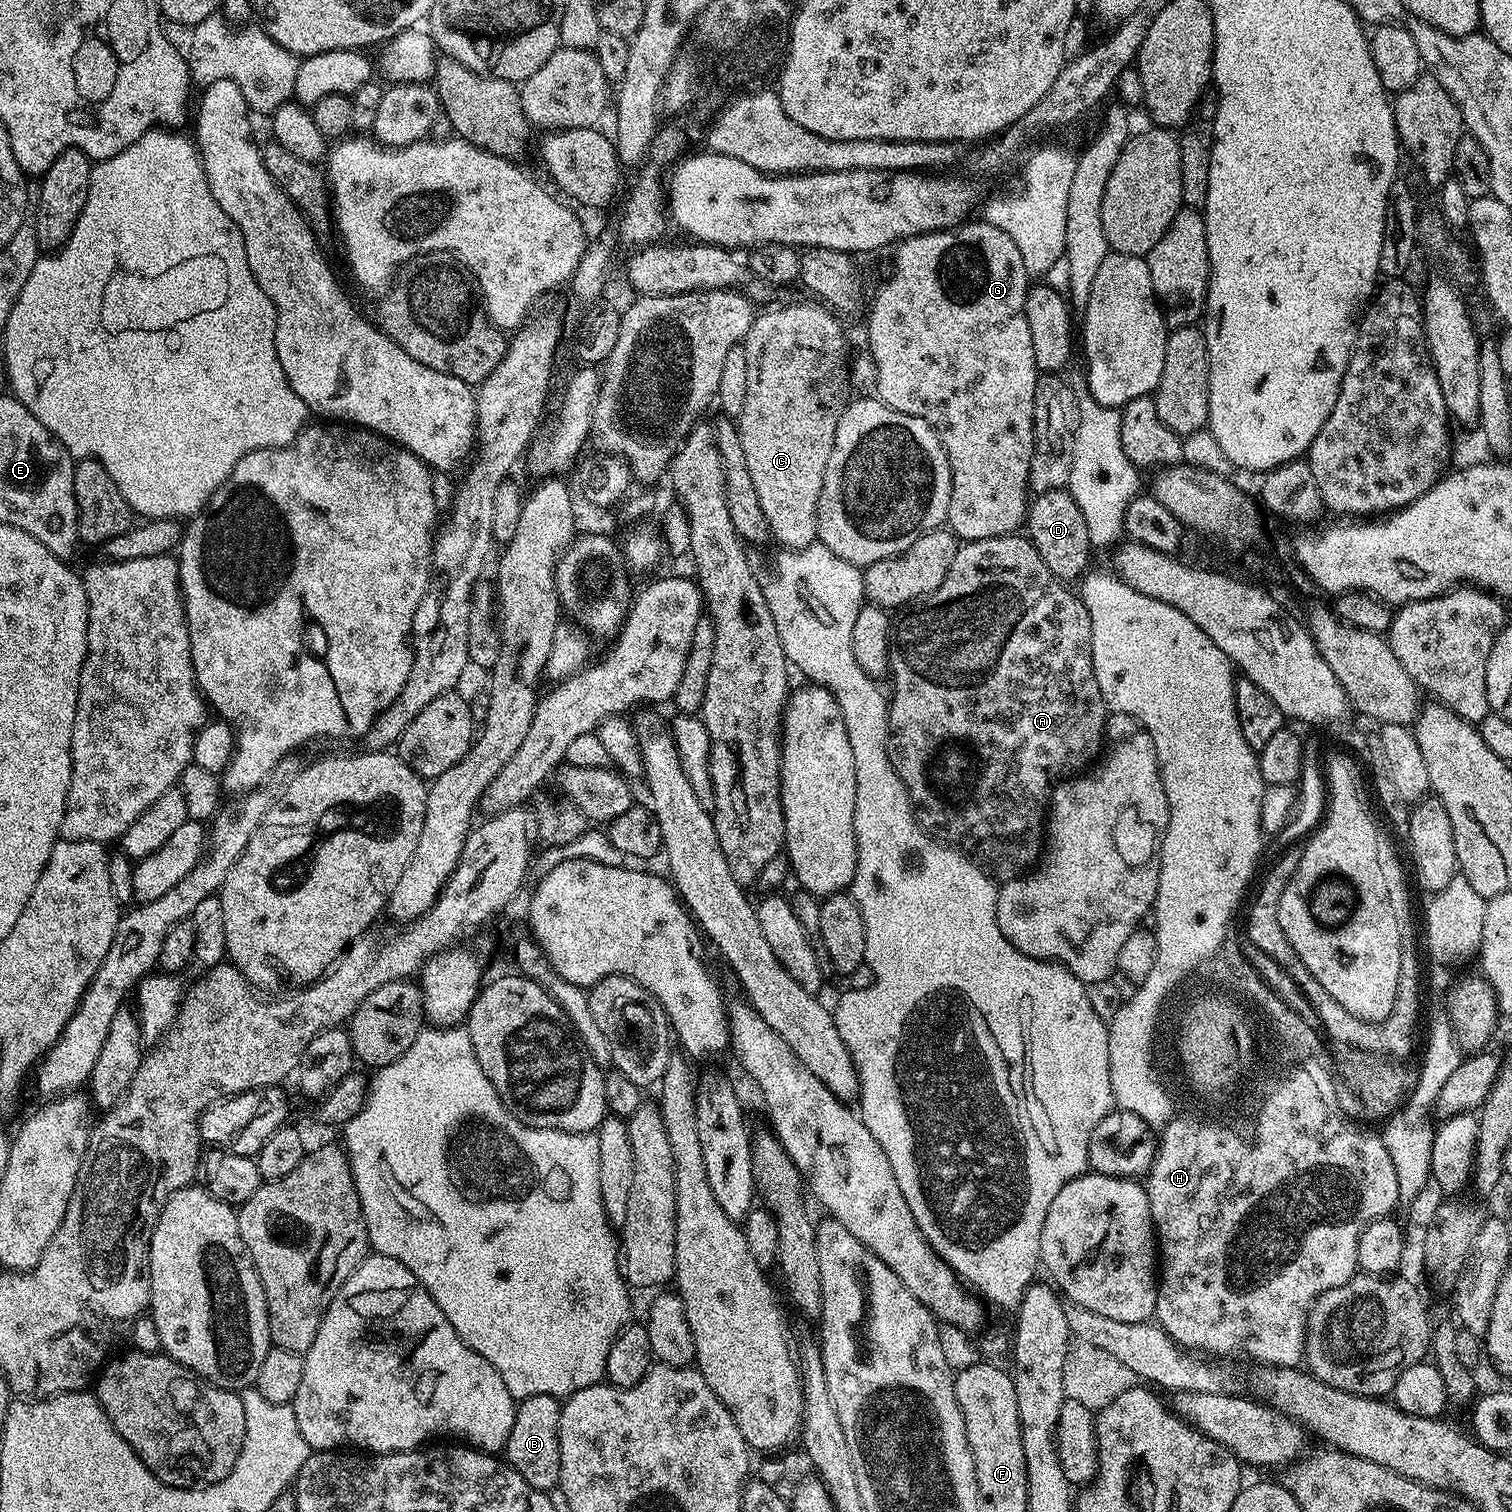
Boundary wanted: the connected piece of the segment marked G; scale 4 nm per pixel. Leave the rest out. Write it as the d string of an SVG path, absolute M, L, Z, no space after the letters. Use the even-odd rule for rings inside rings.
M965 222L942 232L927 232L912 236L895 245L892 256L892 273L888 281L876 292L876 302L872 306L872 318L868 322L868 347L866 352L872 357L876 367L875 395L886 406L899 412L922 418L936 431L944 444L948 465L952 471L952 497L948 507L947 527L953 536L961 541L986 540L999 536L1011 536L1016 528L1025 523L1030 503L1028 479L1032 470L1032 456L1036 453L1036 423L1034 422L1034 394L1038 369L1034 362L1034 342L1030 342L1030 322L1026 322L1024 303L1030 291L1030 275L1022 262L1021 251L1009 234L987 222L972 224Z

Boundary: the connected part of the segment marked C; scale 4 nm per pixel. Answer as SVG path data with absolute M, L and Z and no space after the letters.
M818 302L811 303L790 304L761 316L759 313L742 341L746 363L750 366L746 374L746 406L742 406L742 414L738 417L742 454L746 454L746 466L758 494L758 506L762 506L762 514L766 514L772 540L788 550L808 548L817 543L818 498L822 494L830 450L836 441L838 422L854 396L848 340L839 324L841 321L837 313Z

